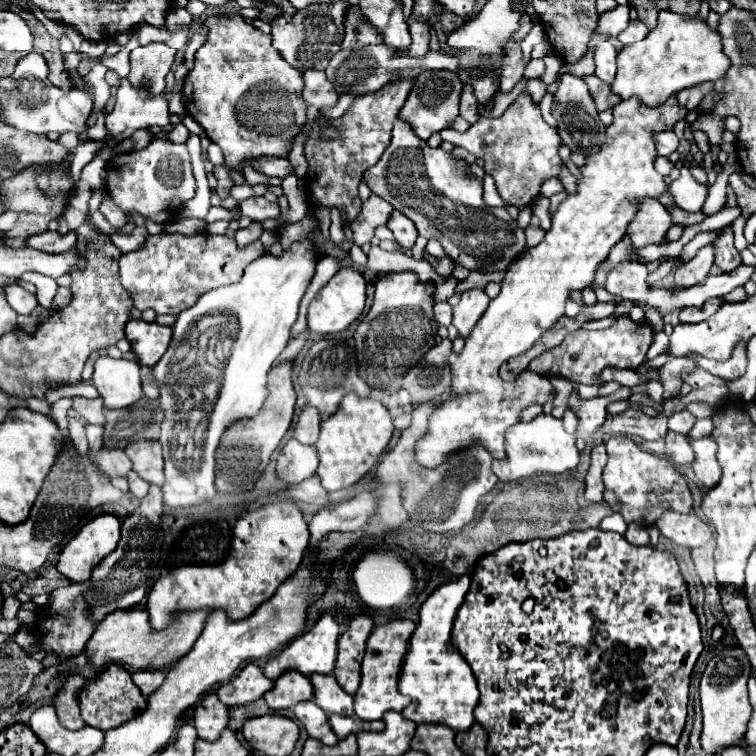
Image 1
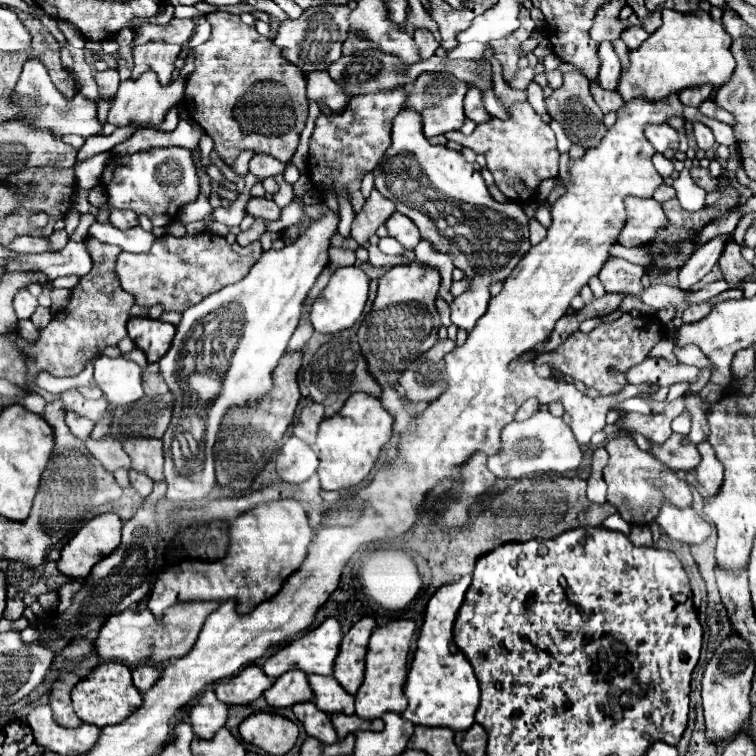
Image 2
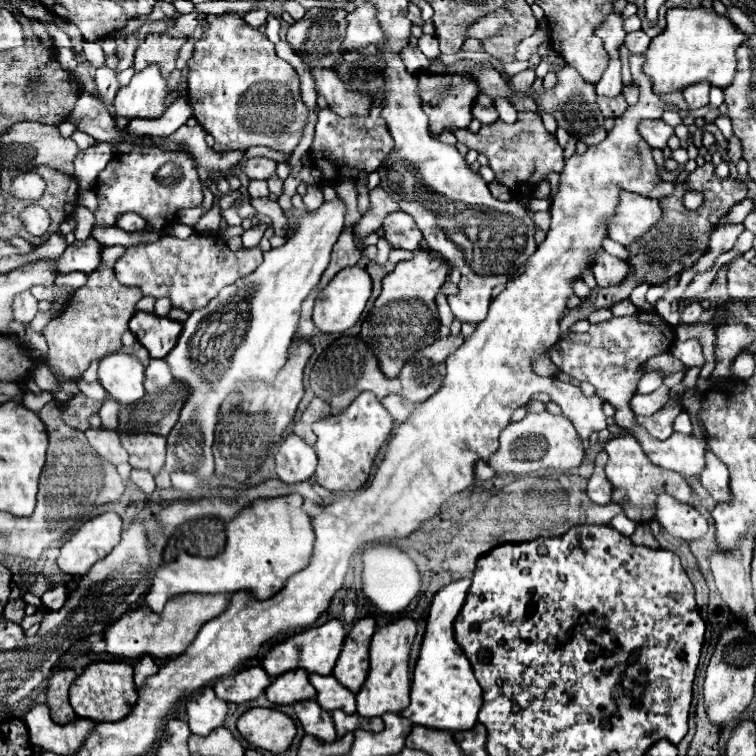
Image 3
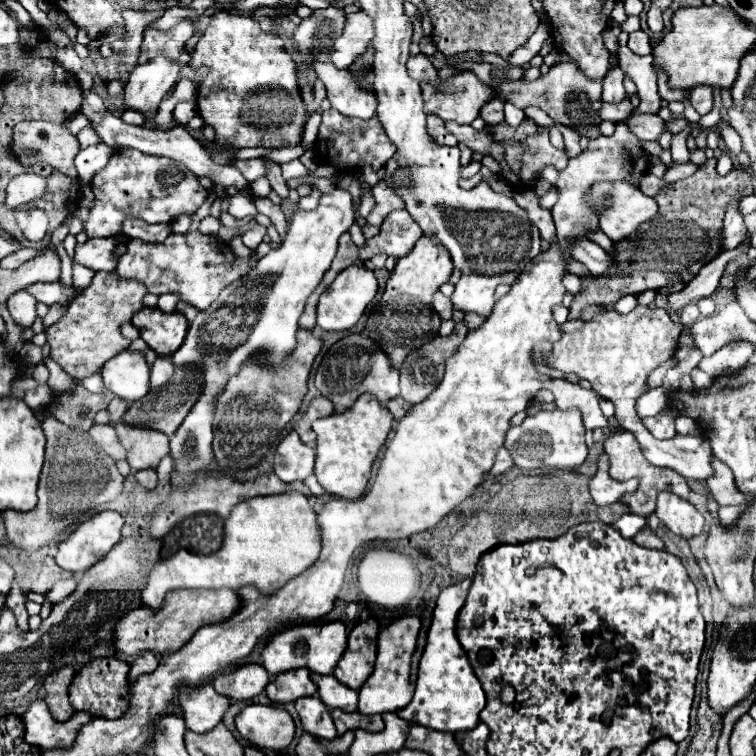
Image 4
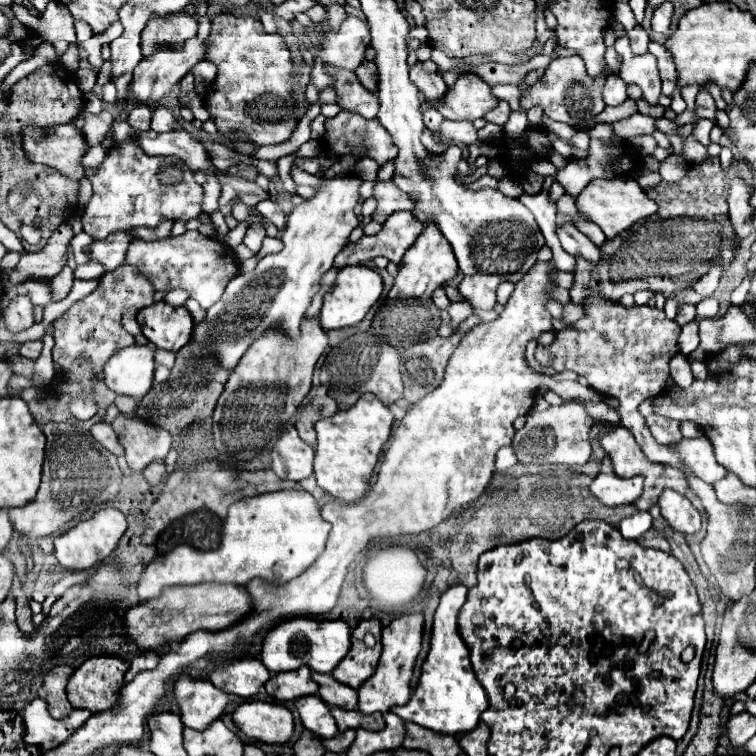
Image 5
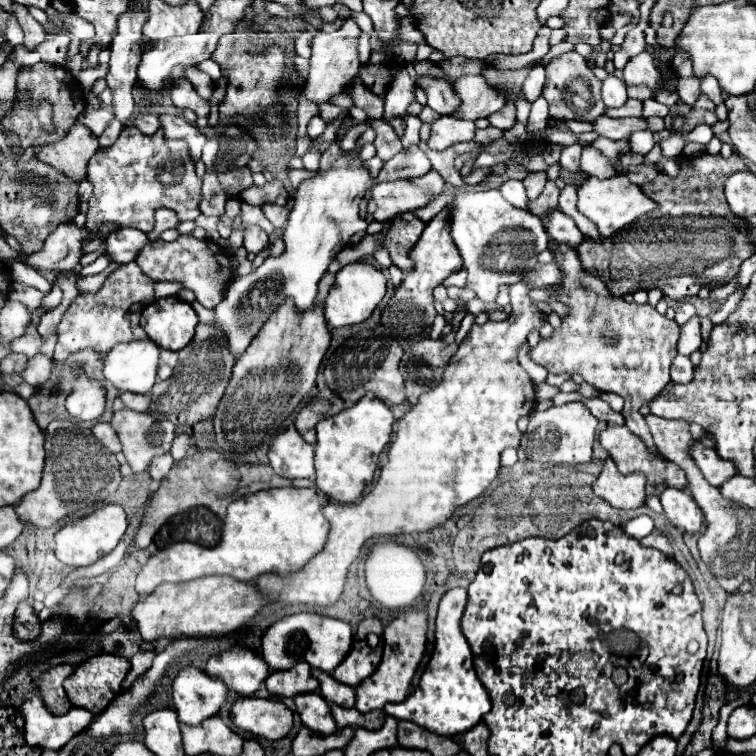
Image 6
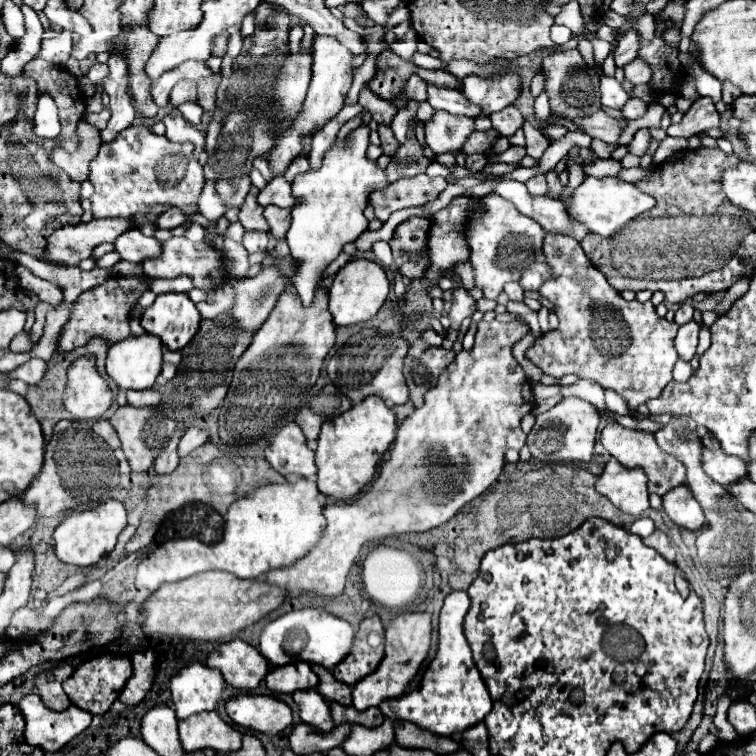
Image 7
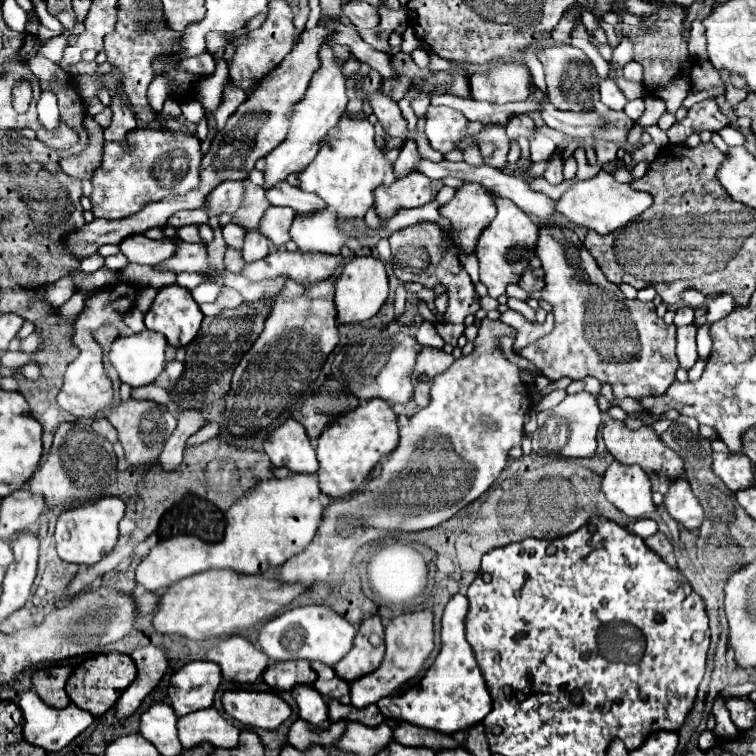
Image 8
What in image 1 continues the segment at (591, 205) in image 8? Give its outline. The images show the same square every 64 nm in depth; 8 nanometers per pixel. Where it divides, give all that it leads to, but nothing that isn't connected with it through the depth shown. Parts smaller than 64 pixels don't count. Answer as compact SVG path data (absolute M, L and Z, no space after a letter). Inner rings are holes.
M644 198L638 204L638 212L632 224L628 224L626 236L630 238L634 248L660 244L670 226L672 226L672 218L668 210L656 198Z

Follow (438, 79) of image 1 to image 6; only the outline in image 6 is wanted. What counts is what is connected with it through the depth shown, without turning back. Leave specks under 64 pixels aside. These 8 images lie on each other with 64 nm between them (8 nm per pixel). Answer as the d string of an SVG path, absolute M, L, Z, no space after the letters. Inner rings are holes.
M480 74L478 76L462 76L454 82L454 90L462 98L460 110L454 114L464 120L488 118L492 112L498 112L506 104L506 90L490 86Z

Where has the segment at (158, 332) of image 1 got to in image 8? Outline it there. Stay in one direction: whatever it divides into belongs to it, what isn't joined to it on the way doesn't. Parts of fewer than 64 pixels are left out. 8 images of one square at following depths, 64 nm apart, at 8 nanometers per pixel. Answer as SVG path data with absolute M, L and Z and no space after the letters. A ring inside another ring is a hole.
M170 284L158 290L144 322L148 330L164 334L170 346L188 346L196 338L202 318L190 290Z

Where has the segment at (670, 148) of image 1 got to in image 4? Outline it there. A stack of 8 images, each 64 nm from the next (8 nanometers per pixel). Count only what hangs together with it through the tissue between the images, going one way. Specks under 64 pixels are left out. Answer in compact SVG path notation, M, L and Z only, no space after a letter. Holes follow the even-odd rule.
M630 116L628 120L628 128L632 128L632 132L640 138L640 140L658 140L658 136L662 132L666 132L662 118L656 116Z

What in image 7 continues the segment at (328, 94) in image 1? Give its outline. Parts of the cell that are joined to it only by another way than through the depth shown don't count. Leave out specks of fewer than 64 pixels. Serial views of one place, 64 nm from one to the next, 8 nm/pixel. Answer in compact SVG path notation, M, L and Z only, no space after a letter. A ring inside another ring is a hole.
M366 86L362 88L358 102L372 114L372 118L374 118L378 124L390 126L392 118L394 118L396 112L398 112L398 108L392 108L392 102L380 100L380 96L376 96L376 94L374 94L370 88L366 88Z

